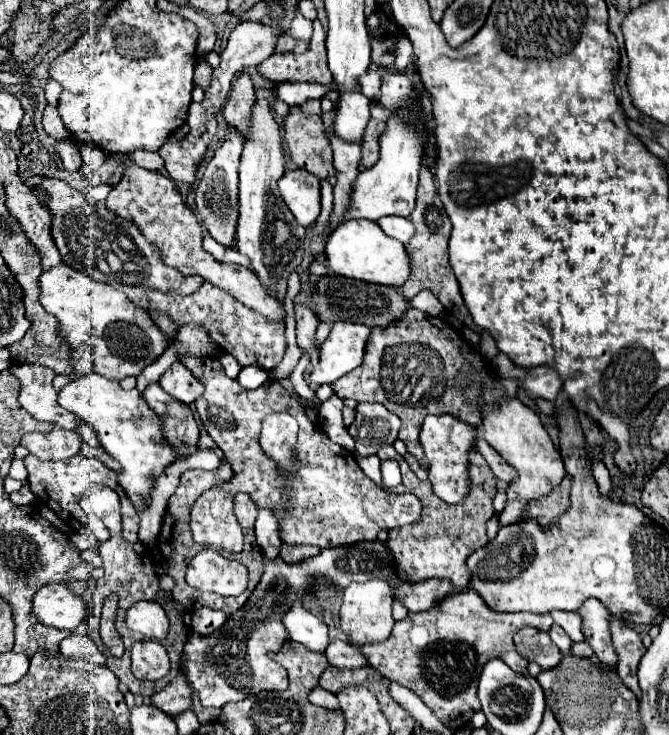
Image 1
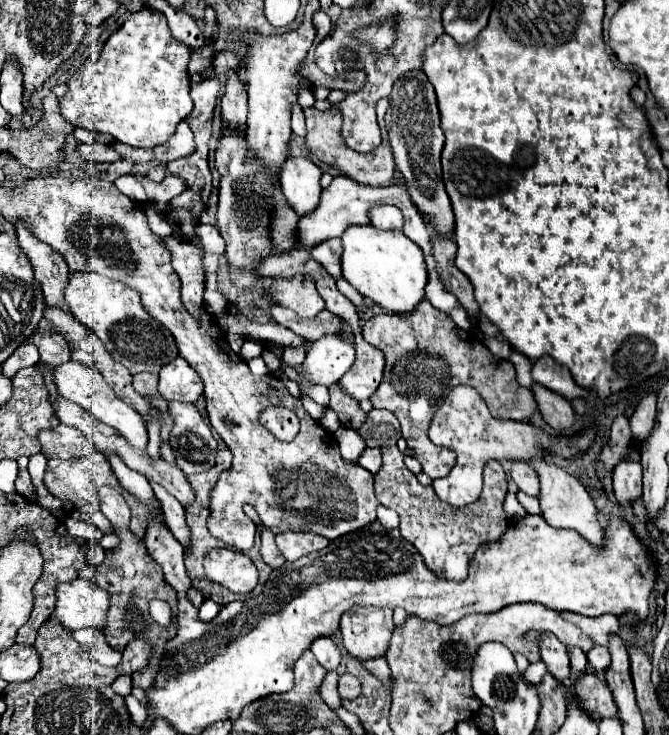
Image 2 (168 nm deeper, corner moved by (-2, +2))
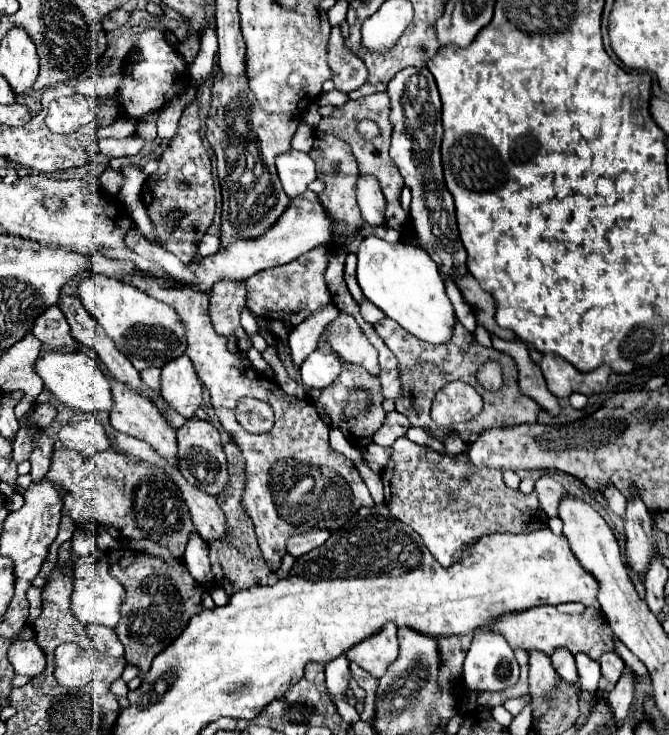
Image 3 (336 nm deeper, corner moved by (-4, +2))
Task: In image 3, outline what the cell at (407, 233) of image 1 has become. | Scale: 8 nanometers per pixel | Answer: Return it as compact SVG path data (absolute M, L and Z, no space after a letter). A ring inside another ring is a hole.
M360 175L358 185L356 185L356 195L358 195L358 205L360 205L366 225L370 225L370 227L384 225L386 223L386 215L384 215L386 199L380 191L376 177Z

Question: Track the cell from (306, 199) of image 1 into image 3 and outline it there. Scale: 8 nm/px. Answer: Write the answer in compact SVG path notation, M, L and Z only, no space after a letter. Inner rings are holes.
M294 149L276 157L276 169L282 189L290 199L300 197L300 193L304 193L316 179L316 163L310 159L310 155Z

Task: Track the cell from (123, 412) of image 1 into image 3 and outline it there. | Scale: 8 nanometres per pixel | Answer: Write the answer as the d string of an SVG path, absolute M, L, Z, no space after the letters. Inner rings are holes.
M50 351L36 361L36 373L42 377L44 387L64 405L78 409L78 411L112 411L114 397L110 393L108 379L104 377L102 367L96 359L86 355L84 351L78 353L64 353L64 351Z

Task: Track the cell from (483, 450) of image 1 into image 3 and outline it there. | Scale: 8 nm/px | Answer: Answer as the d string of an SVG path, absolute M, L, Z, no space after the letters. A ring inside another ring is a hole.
M542 475L534 483L534 491L538 495L538 501L540 501L540 507L544 509L544 513L548 517L556 517L558 515L558 503L560 503L566 489L556 479L552 479L548 475Z

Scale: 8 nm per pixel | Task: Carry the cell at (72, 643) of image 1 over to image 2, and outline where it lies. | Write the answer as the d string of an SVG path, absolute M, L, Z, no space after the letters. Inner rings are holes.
M78 629L74 631L74 639L82 645L82 649L86 649L86 653L90 653L90 657L94 657L98 663L106 665L106 667L114 667L118 665L118 661L122 659L120 651L114 651L104 633L100 629Z

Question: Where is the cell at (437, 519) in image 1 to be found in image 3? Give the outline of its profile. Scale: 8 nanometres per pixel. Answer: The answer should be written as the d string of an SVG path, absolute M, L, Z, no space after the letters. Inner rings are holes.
M400 437L390 449L390 461L380 471L388 511L422 537L424 545L442 567L460 561L464 549L484 535L524 533L532 513L540 509L536 493L522 495L520 491L508 489L502 473L496 469L460 475L460 463L468 463L464 453L452 459L424 445L416 445L406 437Z

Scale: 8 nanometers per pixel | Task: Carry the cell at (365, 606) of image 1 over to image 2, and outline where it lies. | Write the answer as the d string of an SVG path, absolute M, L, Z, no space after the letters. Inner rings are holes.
M364 607L342 615L340 633L346 651L358 661L384 657L394 631L392 611Z

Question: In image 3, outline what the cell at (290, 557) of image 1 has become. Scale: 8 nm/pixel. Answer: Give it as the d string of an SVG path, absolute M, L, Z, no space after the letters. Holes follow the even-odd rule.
M310 531L310 533L300 533L288 539L288 553L294 557L300 557L312 549L316 549L318 545L322 545L326 539L330 537L328 531Z

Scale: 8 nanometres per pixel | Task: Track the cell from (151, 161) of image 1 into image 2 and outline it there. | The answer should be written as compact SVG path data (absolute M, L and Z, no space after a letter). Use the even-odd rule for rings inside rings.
M180 121L176 127L176 133L162 145L154 147L154 159L158 163L166 163L172 161L176 157L188 155L194 151L194 139L192 139L192 131L188 127L186 121Z

